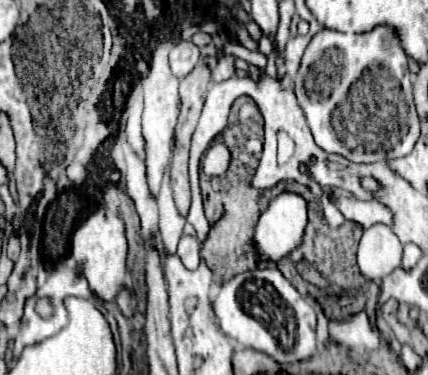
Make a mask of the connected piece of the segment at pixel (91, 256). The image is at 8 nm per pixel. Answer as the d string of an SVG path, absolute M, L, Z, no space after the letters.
M106 209L90 213L72 236L71 255L76 259L76 273L88 281L90 291L102 301L114 301L124 285L126 251L124 221L116 213L106 213Z

